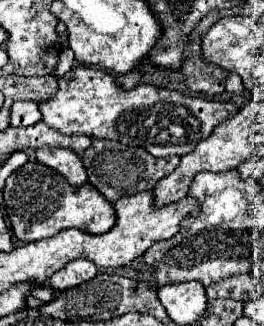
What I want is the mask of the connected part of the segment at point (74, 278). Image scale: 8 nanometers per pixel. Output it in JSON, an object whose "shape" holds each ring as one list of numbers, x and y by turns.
{"shape":[[73,260,69,262,63,270,59,270,57,274,51,276,51,286,55,290,67,290,67,288,75,288,91,278,95,278,97,274,97,266,91,260]]}

